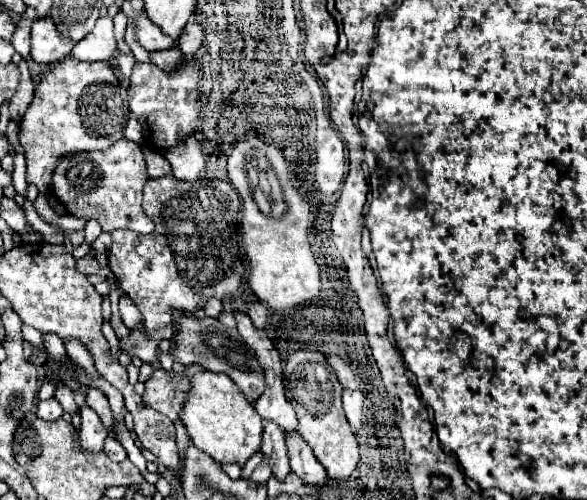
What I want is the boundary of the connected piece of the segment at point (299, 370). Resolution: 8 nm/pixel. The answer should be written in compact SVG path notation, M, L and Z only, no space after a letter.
M297 350L287 358L285 374L285 396L295 406L299 418L299 434L311 446L315 458L325 466L329 478L347 480L359 464L359 444L343 414L341 390L335 372L327 366L323 352L317 350Z

